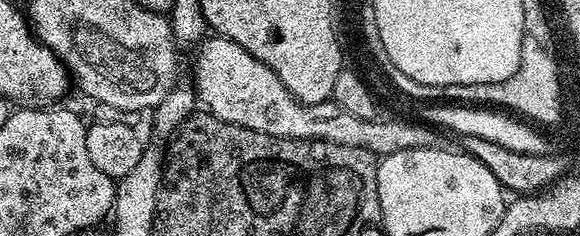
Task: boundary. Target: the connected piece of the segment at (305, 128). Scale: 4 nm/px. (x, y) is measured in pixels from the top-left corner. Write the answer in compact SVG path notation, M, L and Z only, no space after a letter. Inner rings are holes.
M208 36L199 43L197 50L200 51L196 54L196 82L194 81L196 97L202 103L203 109L207 113L213 114L218 120L238 124L242 128L250 128L254 132L266 132L266 136L315 138L334 144L366 148L377 156L433 145L431 128L419 126L416 122L376 122L377 120L372 118L355 118L350 116L350 112L346 112L331 100L319 102L313 106L302 104L288 91L286 84L282 84L282 80L270 67L262 64L262 60L250 56L250 52L246 52L246 48L242 48L242 44L234 44L234 40Z

